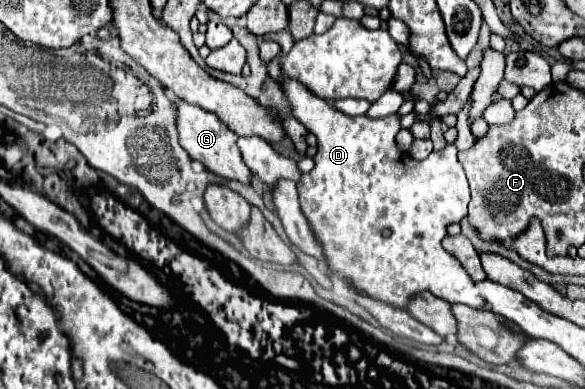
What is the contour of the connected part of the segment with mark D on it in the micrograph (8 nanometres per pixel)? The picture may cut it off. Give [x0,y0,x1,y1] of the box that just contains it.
[282,75,486,309]

